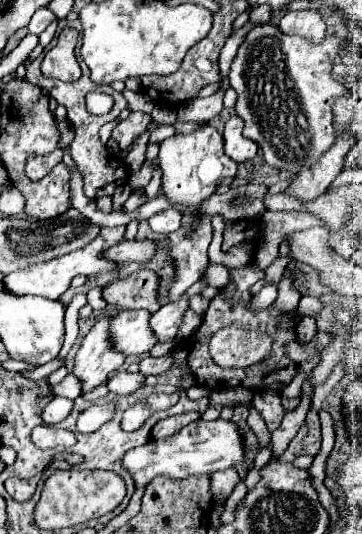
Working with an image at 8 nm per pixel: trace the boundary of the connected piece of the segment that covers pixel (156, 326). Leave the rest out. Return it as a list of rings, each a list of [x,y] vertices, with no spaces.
[[[197,281],[179,301],[175,303],[167,303],[163,305],[159,311],[151,313],[151,319],[149,319],[149,329],[153,331],[153,335],[157,337],[159,343],[167,343],[167,341],[173,341],[175,335],[177,335],[177,329],[179,329],[179,321],[183,317],[183,311],[189,307],[189,297],[195,295],[195,293],[201,293],[207,285],[203,281]]]

